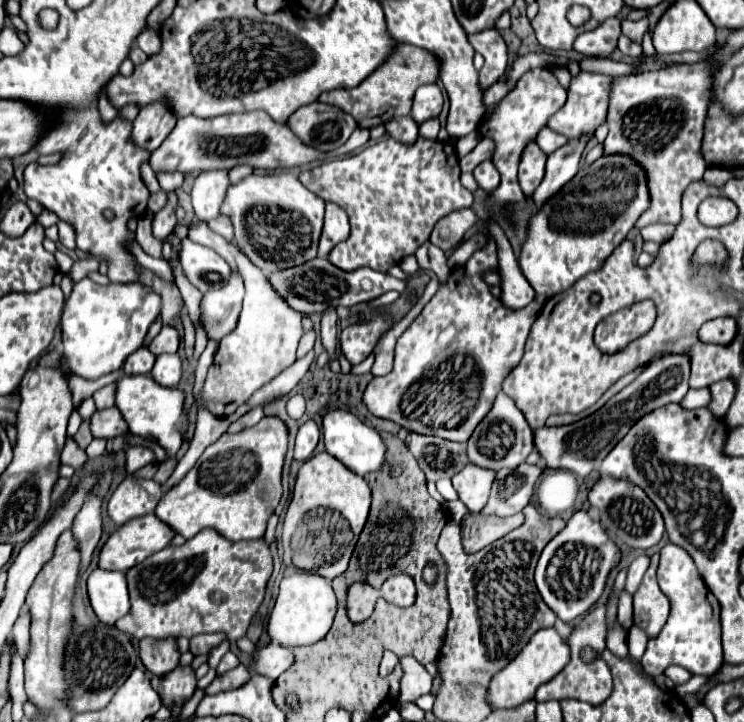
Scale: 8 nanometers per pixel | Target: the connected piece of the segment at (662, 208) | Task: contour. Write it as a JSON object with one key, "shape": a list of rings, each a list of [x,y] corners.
{"shape":[[[715,60],[697,62],[697,64],[681,64],[671,66],[657,72],[631,74],[615,80],[609,102],[609,136],[603,142],[603,154],[625,154],[633,156],[641,168],[645,168],[645,176],[649,176],[649,200],[651,206],[641,214],[635,227],[639,230],[652,222],[681,222],[681,196],[691,182],[703,178],[707,170],[705,160],[701,158],[701,138],[703,138],[703,122],[709,108],[709,84],[713,82],[713,72],[717,70]]]}

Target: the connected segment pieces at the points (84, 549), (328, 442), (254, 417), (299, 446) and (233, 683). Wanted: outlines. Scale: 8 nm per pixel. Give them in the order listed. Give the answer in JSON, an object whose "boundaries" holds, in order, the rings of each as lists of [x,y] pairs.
{"boundaries":[[[[91,494],[81,512],[77,514],[75,522],[73,522],[73,534],[79,540],[81,546],[81,572],[87,570],[89,562],[91,562],[91,554],[101,538],[101,504],[103,500],[95,494]]],[[[329,410],[323,416],[323,438],[325,438],[325,450],[359,476],[381,470],[385,464],[387,450],[385,450],[385,444],[381,442],[381,436],[377,434],[377,430],[365,426],[349,410]]],[[[255,408],[255,410],[251,410],[249,414],[245,414],[241,420],[237,420],[235,424],[231,424],[227,432],[231,432],[231,434],[241,432],[241,430],[245,430],[245,428],[249,428],[249,426],[255,426],[261,418],[263,418],[263,408]]],[[[307,420],[299,432],[297,432],[297,440],[295,440],[295,452],[293,452],[293,458],[295,460],[307,460],[315,446],[319,442],[319,428],[313,420]]],[[[239,664],[237,668],[225,672],[223,676],[217,676],[217,678],[213,680],[213,684],[211,684],[205,692],[207,692],[207,694],[217,694],[217,692],[223,692],[223,690],[235,690],[235,688],[247,684],[249,680],[251,680],[251,674],[249,674],[247,666]]]]}

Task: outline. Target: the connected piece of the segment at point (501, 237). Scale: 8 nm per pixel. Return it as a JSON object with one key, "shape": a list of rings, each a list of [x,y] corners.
{"shape":[[[487,220],[489,232],[499,248],[499,276],[501,276],[501,302],[511,308],[511,310],[521,310],[525,308],[533,298],[535,292],[531,284],[525,280],[525,276],[519,270],[517,258],[511,250],[511,244],[501,230],[501,226],[495,220]]]}

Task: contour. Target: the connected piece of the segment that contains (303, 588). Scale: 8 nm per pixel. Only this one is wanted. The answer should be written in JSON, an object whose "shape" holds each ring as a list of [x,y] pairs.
{"shape":[[[295,572],[291,576],[285,576],[279,584],[279,594],[267,622],[267,634],[271,636],[271,642],[287,648],[315,644],[329,632],[335,610],[337,598],[329,580],[311,572]]]}

